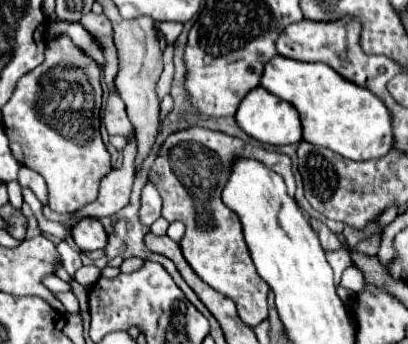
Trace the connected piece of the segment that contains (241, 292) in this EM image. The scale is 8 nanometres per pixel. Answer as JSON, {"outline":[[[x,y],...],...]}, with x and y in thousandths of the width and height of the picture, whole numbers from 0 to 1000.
{"outline":[[[461,369],[412,392],[397,422],[392,456],[368,491],[363,520],[382,532],[382,549],[397,567],[397,631],[412,642],[446,642],[456,654],[456,683],[441,701],[441,718],[446,735],[461,741],[456,759],[466,765],[475,794],[534,852],[569,863],[578,875],[588,927],[603,945],[627,951],[657,922],[652,863],[662,834],[637,811],[627,776],[618,770],[598,683],[588,672],[588,642],[578,637],[578,625],[569,625],[559,602],[549,602],[539,578],[549,526],[559,526],[559,497],[578,451],[637,462],[647,480],[696,515],[706,561],[721,567],[725,532],[716,509],[716,468],[706,451],[681,439],[652,439],[593,410],[588,398],[500,369]]]}

